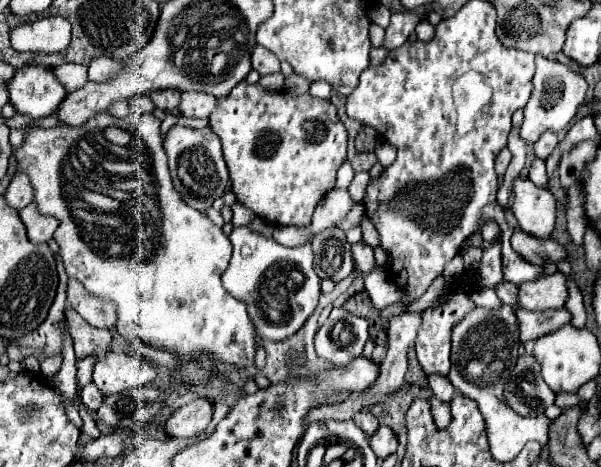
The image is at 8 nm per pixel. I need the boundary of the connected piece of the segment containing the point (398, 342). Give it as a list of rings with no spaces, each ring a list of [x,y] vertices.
[[[404,312],[402,316],[396,316],[388,322],[386,328],[388,354],[380,364],[380,376],[368,392],[360,394],[360,398],[366,404],[376,402],[378,396],[392,392],[404,384],[404,376],[408,372],[408,352],[416,342],[418,328],[420,328],[418,312]]]

